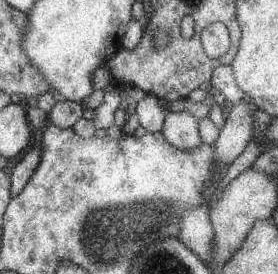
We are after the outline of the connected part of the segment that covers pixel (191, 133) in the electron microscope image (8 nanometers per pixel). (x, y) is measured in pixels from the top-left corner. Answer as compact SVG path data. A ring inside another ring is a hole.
M186 111L166 112L160 132L170 146L190 150L200 142L198 119Z

